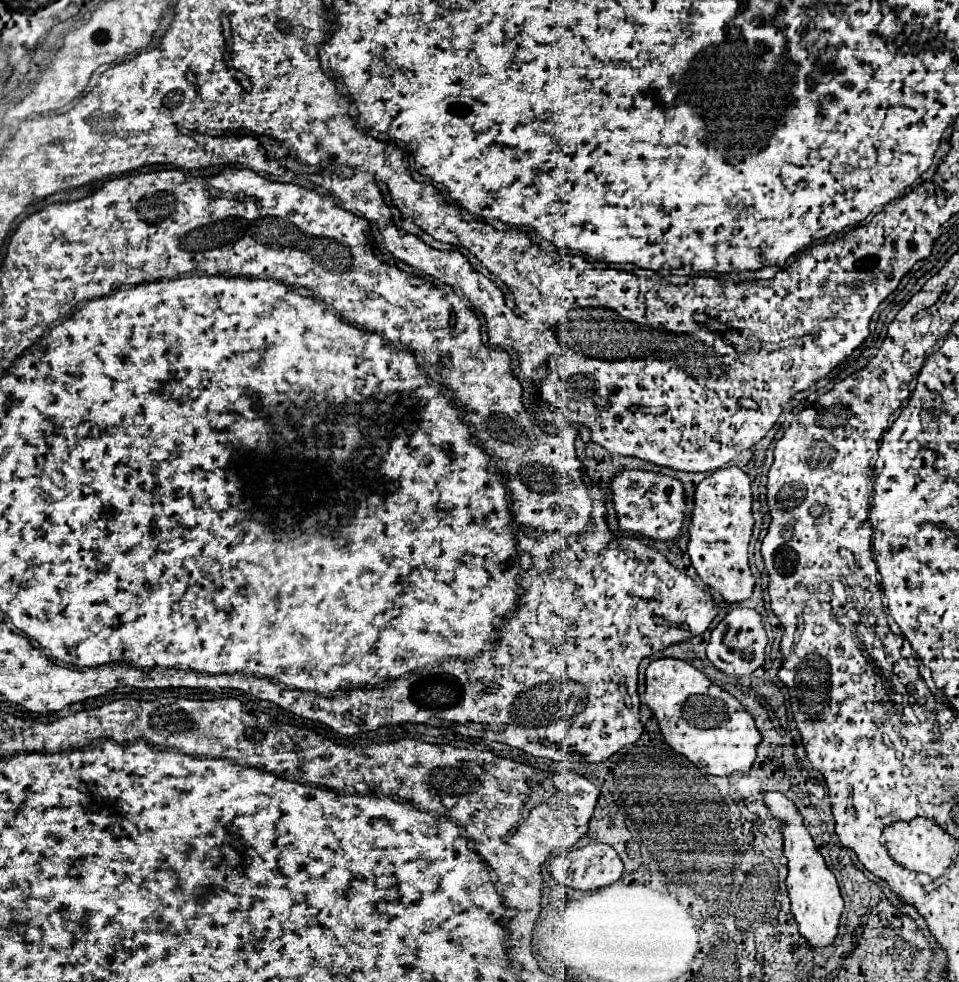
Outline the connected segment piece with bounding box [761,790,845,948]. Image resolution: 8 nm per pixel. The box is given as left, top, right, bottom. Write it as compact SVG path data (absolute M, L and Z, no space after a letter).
M761 792L765 798L765 806L773 818L779 820L779 828L783 834L783 854L787 858L789 866L789 876L785 880L787 890L789 890L789 900L791 900L791 912L797 920L799 934L809 942L813 948L827 948L835 942L837 930L839 930L839 920L843 914L843 898L839 892L837 878L833 872L827 868L821 852L815 848L811 834L807 832L803 824L803 816L799 814L797 806L785 798L781 792Z

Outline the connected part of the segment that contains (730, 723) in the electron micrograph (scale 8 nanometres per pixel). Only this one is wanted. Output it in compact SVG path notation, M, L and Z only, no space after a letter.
M657 658L649 664L645 682L645 704L659 722L665 742L697 768L715 776L749 770L761 734L747 710L723 688L685 660Z

